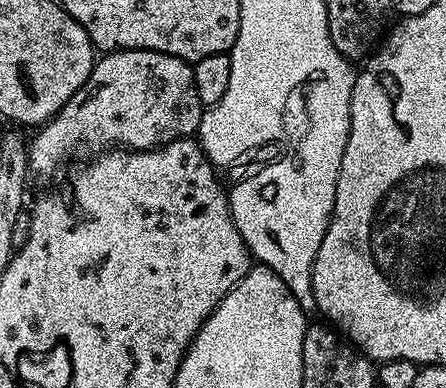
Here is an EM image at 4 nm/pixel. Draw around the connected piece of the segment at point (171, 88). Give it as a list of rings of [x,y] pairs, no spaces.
[[[122,48],[110,52],[94,63],[87,82],[83,82],[80,90],[61,107],[52,120],[36,129],[37,137],[28,141],[30,173],[34,177],[49,176],[60,164],[67,163],[69,156],[76,152],[89,152],[92,148],[101,150],[106,146],[116,146],[121,150],[135,152],[162,148],[164,144],[192,137],[201,124],[202,111],[203,105],[195,90],[193,64],[190,61],[142,48]]]

